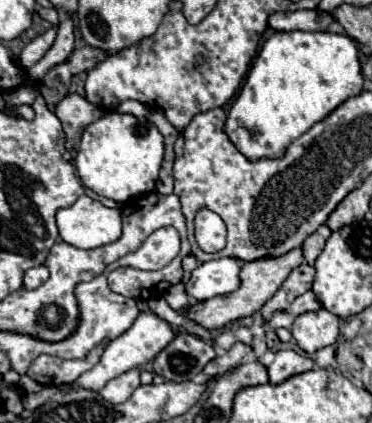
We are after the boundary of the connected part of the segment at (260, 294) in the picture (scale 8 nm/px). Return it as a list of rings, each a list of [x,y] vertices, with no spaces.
[[[294,249],[282,257],[266,257],[266,259],[258,259],[258,261],[250,261],[250,263],[242,263],[242,271],[240,271],[240,287],[236,291],[232,291],[230,295],[220,295],[202,303],[196,303],[192,307],[188,307],[182,315],[188,317],[190,321],[202,325],[204,329],[212,331],[212,329],[222,329],[238,319],[244,317],[252,317],[264,303],[266,299],[270,299],[280,285],[284,283],[284,279],[290,275],[290,271],[298,265],[304,263],[302,257],[302,249]]]

